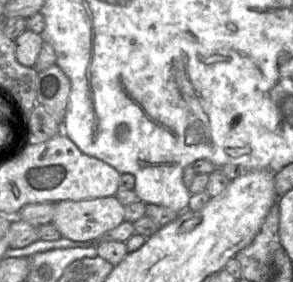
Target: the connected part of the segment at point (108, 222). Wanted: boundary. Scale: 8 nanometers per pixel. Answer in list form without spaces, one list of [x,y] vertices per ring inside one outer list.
[[[115,196],[55,203],[52,224],[62,238],[85,242],[94,240],[120,225],[125,206]]]

